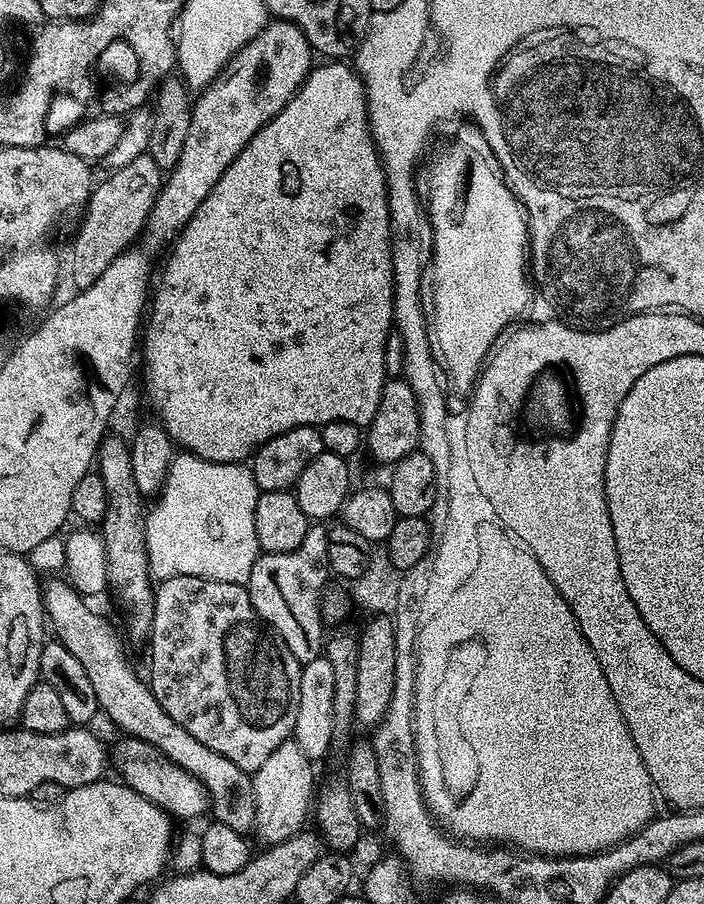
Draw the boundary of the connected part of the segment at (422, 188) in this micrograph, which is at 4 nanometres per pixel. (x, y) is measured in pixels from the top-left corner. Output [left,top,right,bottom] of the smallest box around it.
[416,122,535,413]

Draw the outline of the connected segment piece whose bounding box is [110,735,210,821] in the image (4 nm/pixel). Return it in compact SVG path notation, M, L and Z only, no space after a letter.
M125 735L120 739L124 740L118 741L114 746L111 745L110 764L114 772L116 768L117 774L115 773L115 775L123 783L138 794L142 794L142 798L157 804L163 812L168 813L177 821L192 820L195 816L209 811L208 792L202 786L202 782L198 778L194 778L194 774L190 774L186 770L182 770L182 766L170 762L170 758L166 758L166 754L162 754L154 746L150 746L150 742L142 742L130 735Z

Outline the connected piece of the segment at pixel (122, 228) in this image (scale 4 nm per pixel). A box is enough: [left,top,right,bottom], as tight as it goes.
[72,154,162,289]

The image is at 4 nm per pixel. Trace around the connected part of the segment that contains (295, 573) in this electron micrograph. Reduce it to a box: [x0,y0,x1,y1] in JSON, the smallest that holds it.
[246,523,330,666]

